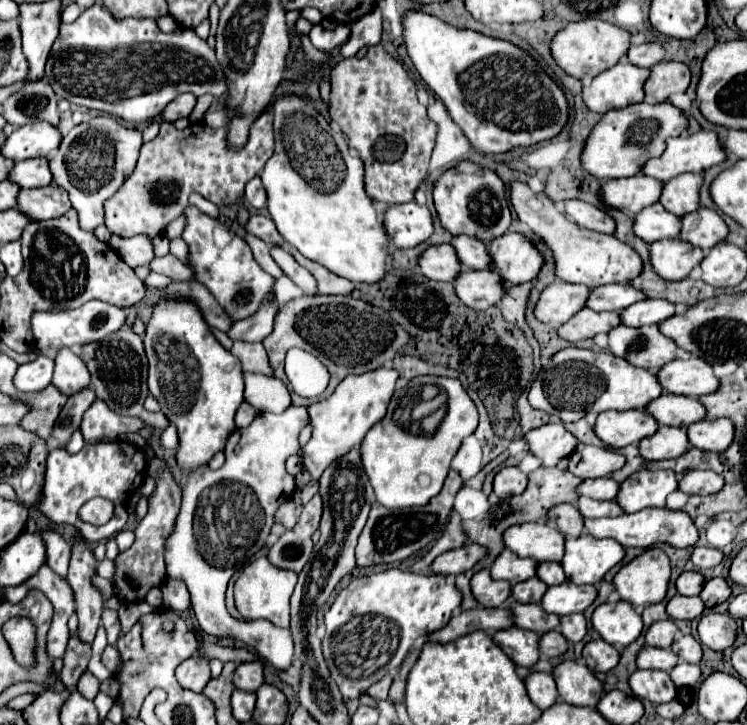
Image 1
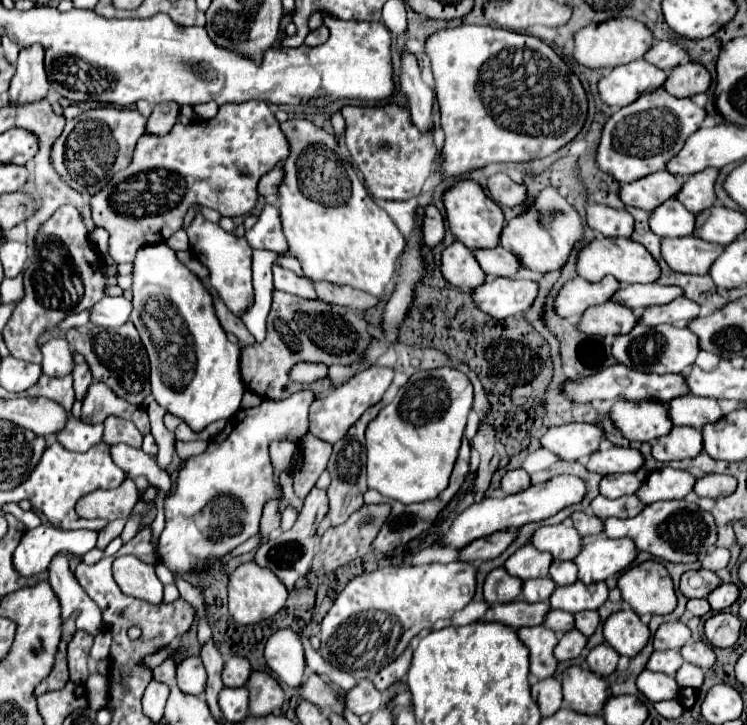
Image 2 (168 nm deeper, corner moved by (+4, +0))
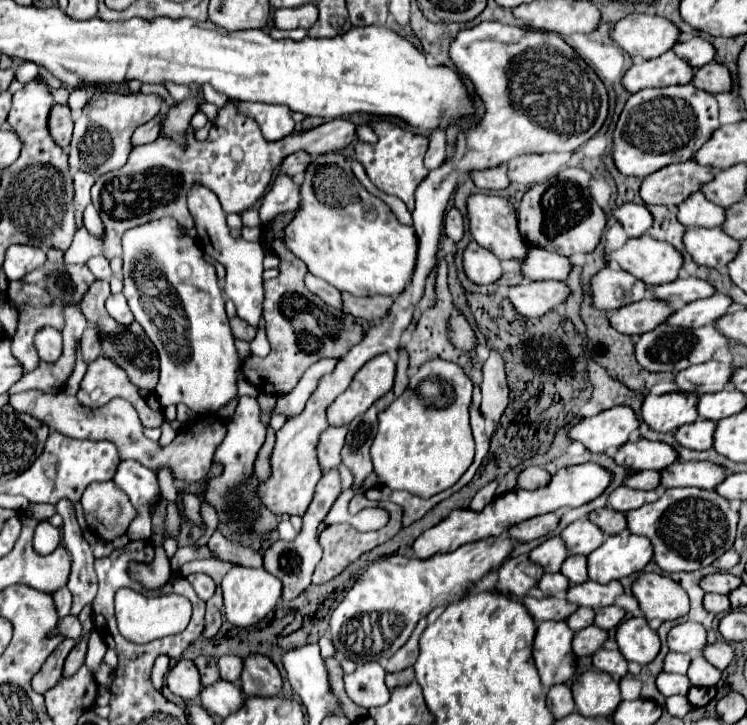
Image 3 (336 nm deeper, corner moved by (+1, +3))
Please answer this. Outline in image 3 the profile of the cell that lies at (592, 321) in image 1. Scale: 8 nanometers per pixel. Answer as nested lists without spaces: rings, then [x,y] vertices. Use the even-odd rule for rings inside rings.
[[[641,300],[611,312],[609,320],[611,326],[617,328],[619,332],[629,336],[639,336],[643,332],[651,332],[659,324],[665,324],[673,312],[675,308],[671,308],[663,300]]]

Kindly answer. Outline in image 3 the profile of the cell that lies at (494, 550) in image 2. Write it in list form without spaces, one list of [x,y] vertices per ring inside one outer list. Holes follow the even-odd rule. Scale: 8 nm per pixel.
[[[547,512],[547,514],[533,516],[525,522],[511,526],[511,530],[507,534],[515,536],[515,540],[519,540],[519,542],[529,542],[529,540],[535,540],[535,538],[541,538],[541,536],[547,536],[549,532],[553,532],[557,528],[559,520],[561,520],[561,516],[557,512]]]

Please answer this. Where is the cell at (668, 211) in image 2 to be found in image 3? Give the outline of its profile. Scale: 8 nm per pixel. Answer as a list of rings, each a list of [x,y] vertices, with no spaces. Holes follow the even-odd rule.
[[[699,190],[691,194],[685,204],[679,204],[677,218],[685,226],[721,226],[725,222],[725,208],[713,204],[711,200],[705,198],[705,194]]]

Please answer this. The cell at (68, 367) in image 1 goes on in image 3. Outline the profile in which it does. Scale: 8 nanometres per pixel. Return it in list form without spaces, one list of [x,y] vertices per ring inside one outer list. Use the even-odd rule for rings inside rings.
[[[45,326],[35,334],[35,348],[41,360],[45,362],[55,362],[61,356],[61,332]]]

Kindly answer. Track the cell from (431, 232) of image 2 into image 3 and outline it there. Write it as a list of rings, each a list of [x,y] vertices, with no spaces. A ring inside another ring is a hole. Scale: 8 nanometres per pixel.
[[[451,208],[445,216],[445,234],[447,234],[447,238],[459,242],[463,238],[463,232],[465,232],[463,214],[457,208]]]

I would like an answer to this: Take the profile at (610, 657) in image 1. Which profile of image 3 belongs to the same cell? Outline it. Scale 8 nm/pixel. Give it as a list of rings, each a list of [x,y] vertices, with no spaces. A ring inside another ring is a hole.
[[[599,650],[593,654],[593,666],[601,672],[607,674],[615,674],[619,678],[623,678],[627,674],[627,660],[623,658],[623,654],[619,650]]]

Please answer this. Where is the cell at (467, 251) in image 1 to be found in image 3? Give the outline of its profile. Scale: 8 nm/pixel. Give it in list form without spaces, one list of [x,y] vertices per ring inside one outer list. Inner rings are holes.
[[[533,248],[521,264],[521,272],[531,280],[567,280],[571,268],[571,258],[543,248]]]

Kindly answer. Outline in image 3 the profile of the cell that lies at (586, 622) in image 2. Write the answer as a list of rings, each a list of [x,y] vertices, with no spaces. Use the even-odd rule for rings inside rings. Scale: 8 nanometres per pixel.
[[[607,606],[607,608],[601,608],[597,610],[595,614],[595,624],[603,630],[611,630],[615,628],[621,620],[625,618],[625,610],[621,606]]]

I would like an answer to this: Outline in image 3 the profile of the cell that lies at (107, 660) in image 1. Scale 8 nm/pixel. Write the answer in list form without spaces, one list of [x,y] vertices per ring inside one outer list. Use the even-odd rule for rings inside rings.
[[[65,638],[55,650],[53,654],[47,658],[47,662],[41,666],[41,670],[33,676],[33,688],[39,694],[45,694],[49,688],[53,688],[59,680],[61,680],[61,670],[63,670],[63,662],[69,654],[69,650],[73,648],[73,640]]]

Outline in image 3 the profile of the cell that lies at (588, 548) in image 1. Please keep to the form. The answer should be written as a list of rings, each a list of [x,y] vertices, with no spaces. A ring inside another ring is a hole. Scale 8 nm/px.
[[[621,532],[607,540],[589,556],[589,578],[601,584],[641,572],[653,558],[647,536]]]

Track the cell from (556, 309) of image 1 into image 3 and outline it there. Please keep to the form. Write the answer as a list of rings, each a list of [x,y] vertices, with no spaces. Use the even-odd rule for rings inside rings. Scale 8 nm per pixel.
[[[607,266],[597,272],[591,280],[593,304],[603,310],[615,310],[645,298],[645,282],[637,280],[633,274]]]

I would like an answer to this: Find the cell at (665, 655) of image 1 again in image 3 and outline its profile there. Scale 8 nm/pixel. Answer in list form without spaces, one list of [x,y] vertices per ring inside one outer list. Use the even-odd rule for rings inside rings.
[[[669,652],[665,658],[665,672],[677,672],[677,674],[685,674],[687,668],[691,664],[691,654],[675,654]]]

